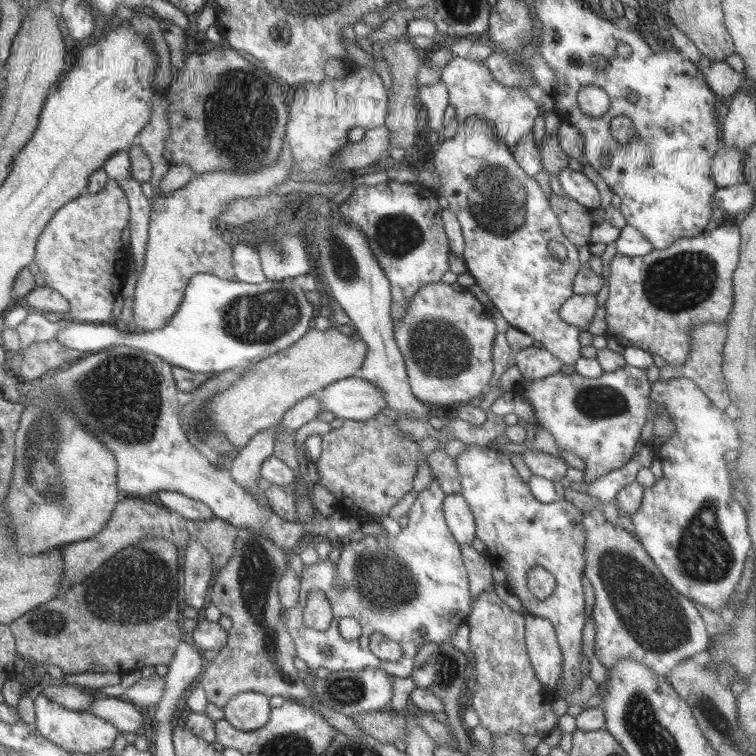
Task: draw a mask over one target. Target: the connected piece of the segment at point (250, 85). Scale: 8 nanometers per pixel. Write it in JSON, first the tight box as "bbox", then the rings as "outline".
{"bbox":[163,44,289,176],"outline":[[[221,44],[207,54],[189,54],[183,60],[181,70],[173,70],[173,78],[167,84],[167,100],[169,100],[169,124],[171,132],[165,142],[163,158],[169,160],[171,166],[189,166],[195,176],[215,174],[215,172],[247,172],[261,166],[273,166],[275,158],[283,144],[283,126],[289,120],[289,110],[281,102],[269,104],[271,88],[267,92],[267,82],[275,80],[271,74],[267,76],[263,68],[251,66],[243,60],[235,50]]]}

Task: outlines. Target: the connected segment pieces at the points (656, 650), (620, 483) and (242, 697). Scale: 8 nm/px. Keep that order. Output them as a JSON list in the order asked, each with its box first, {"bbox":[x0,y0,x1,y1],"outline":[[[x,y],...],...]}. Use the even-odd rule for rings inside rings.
[{"bbox":[581,506,711,676],"outline":[[[601,506],[581,512],[585,542],[585,578],[593,586],[593,652],[605,670],[611,670],[621,658],[633,658],[655,676],[667,676],[679,662],[703,652],[711,644],[705,624],[693,602],[677,594],[663,578],[645,548],[619,524],[609,526]]]},{"bbox":[585,446,655,504],"outline":[[[643,446],[637,456],[633,456],[623,468],[619,470],[611,470],[609,474],[597,478],[595,482],[585,482],[587,490],[585,494],[593,496],[595,500],[599,500],[601,504],[613,502],[613,498],[631,482],[635,482],[635,474],[639,468],[649,468],[651,462],[655,460],[653,450],[649,446]]]},{"bbox":[223,692,269,732],"outline":[[[243,692],[231,698],[227,706],[223,706],[223,720],[227,720],[239,732],[253,732],[263,728],[269,718],[269,696],[257,692]]]}]

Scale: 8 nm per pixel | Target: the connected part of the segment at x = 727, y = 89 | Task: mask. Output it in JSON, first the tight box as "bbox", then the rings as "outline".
{"bbox":[703,62,745,100],"outline":[[[711,62],[707,74],[703,74],[705,84],[719,100],[729,100],[737,94],[739,88],[745,86],[745,76],[737,74],[733,68],[729,68],[725,62]]]}

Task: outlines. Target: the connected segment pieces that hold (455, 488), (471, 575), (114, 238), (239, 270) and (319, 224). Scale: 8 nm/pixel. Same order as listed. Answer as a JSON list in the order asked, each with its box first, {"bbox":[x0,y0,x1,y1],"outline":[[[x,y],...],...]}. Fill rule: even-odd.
[{"bbox":[427,450,461,494],"outline":[[[443,450],[431,452],[427,458],[427,466],[431,470],[431,476],[435,478],[437,486],[447,494],[459,494],[461,492],[461,476],[457,472],[457,464],[453,458],[449,458],[447,454],[443,454]]]},{"bbox":[459,544,493,600],"outline":[[[467,544],[459,546],[459,552],[461,552],[461,558],[463,558],[463,566],[467,570],[469,594],[471,594],[471,600],[473,600],[481,592],[491,590],[491,584],[493,584],[493,580],[491,580],[491,562]]]},{"bbox":[33,180,131,324],"outline":[[[109,180],[101,192],[97,192],[97,194],[83,192],[73,202],[67,202],[67,206],[63,206],[53,216],[53,220],[47,224],[43,234],[37,238],[33,264],[37,266],[45,288],[55,290],[71,306],[69,322],[97,324],[97,322],[105,322],[111,318],[111,308],[119,294],[121,282],[123,282],[125,274],[129,274],[127,258],[125,258],[125,252],[121,246],[121,230],[127,228],[127,218],[131,218],[131,208],[127,208],[127,202],[129,202],[127,194],[123,194],[123,188],[119,186],[119,182]]]},{"bbox":[233,244,265,284],"outline":[[[235,244],[235,252],[233,252],[233,270],[235,270],[235,278],[237,282],[243,284],[263,284],[265,274],[261,270],[261,262],[259,262],[259,252],[255,252],[253,244]]]},{"bbox":[309,204,433,420],"outline":[[[327,204],[325,208],[319,208],[321,214],[315,216],[315,232],[311,234],[313,238],[309,242],[315,242],[317,256],[313,262],[319,264],[319,270],[331,290],[329,300],[335,300],[339,308],[347,314],[351,320],[351,326],[355,334],[367,344],[367,356],[365,362],[359,370],[359,378],[373,382],[379,392],[383,392],[383,398],[387,400],[387,408],[391,412],[401,414],[401,418],[407,420],[423,420],[427,418],[433,410],[415,400],[415,394],[411,392],[409,386],[409,376],[405,368],[403,354],[399,346],[395,344],[395,334],[393,334],[393,320],[389,318],[389,304],[393,302],[393,296],[389,294],[389,284],[387,278],[383,276],[383,268],[379,268],[379,260],[375,260],[373,248],[369,248],[367,236],[357,228],[347,222],[343,222],[339,210],[329,210]]]}]

